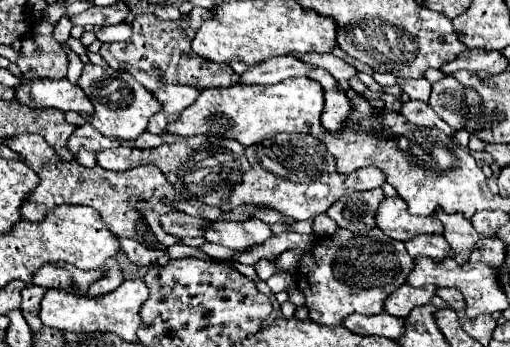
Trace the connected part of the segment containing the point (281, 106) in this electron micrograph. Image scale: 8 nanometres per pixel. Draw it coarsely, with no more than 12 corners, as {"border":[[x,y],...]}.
{"border":[[308,79],[202,89],[166,133],[242,147],[320,135],[322,87]]}

